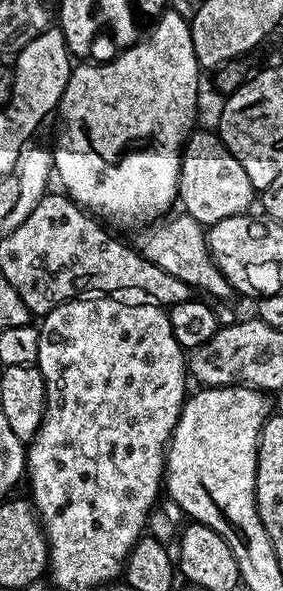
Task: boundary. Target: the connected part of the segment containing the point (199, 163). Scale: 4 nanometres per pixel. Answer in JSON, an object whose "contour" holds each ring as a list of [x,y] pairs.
{"contour":[[[216,132],[196,133],[186,140],[181,150],[181,174],[177,184],[180,208],[206,227],[219,223],[219,219],[250,212],[255,190],[251,179],[247,179],[247,171],[243,171],[243,163],[233,157]]]}

